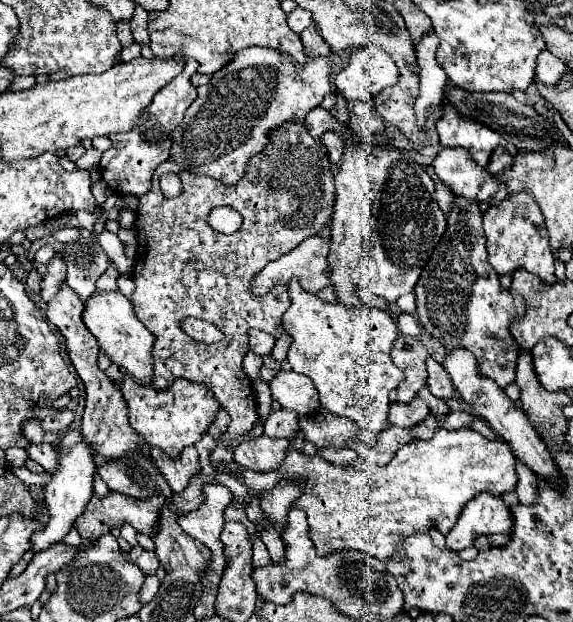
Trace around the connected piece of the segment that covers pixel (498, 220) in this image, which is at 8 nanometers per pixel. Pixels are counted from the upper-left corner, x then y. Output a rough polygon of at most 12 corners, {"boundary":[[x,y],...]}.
{"boundary":[[530,193],[488,207],[488,261],[556,281],[544,217]]}

